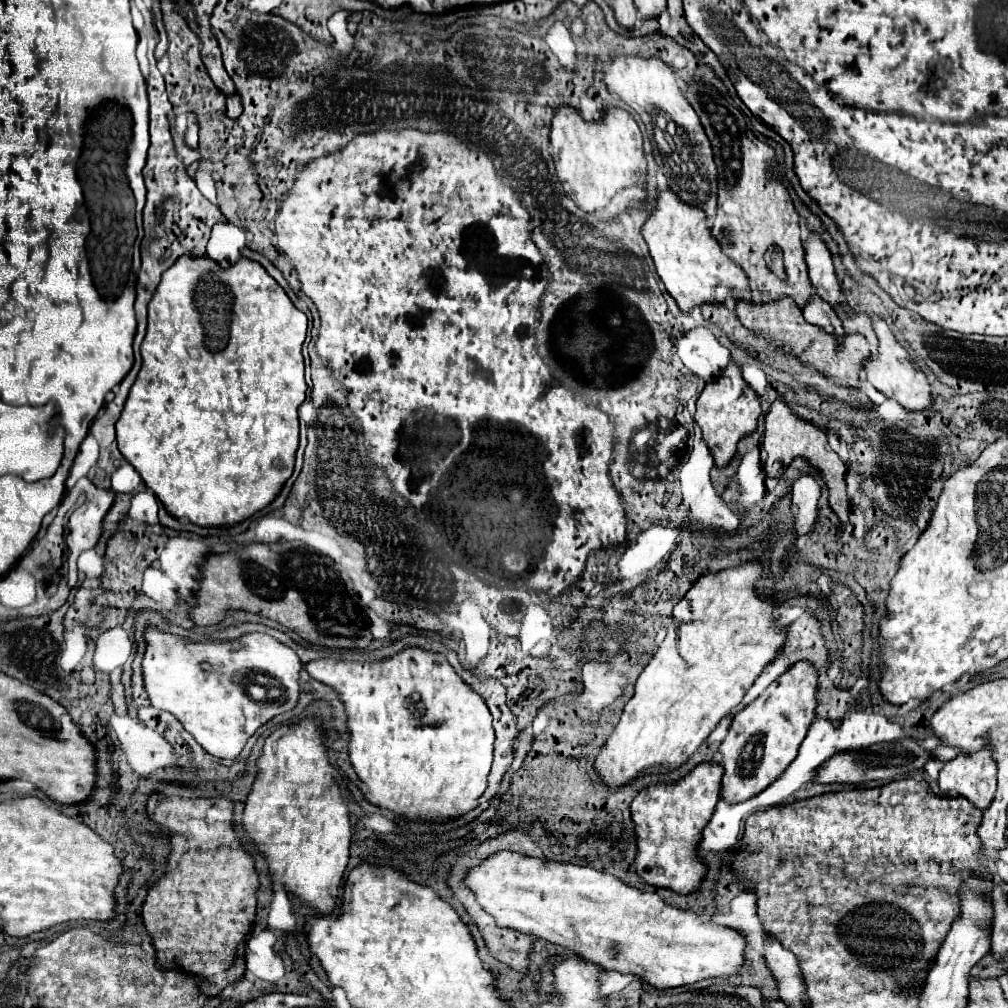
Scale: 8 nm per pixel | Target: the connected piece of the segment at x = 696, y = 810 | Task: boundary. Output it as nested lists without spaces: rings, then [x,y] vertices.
[[[700,763],[678,781],[656,783],[638,791],[630,805],[630,811],[638,841],[636,871],[644,879],[644,883],[654,887],[666,887],[676,893],[692,893],[698,889],[706,867],[696,857],[696,845],[720,797],[722,775],[722,765]]]

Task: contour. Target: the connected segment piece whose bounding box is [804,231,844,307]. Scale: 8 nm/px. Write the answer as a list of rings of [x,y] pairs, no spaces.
[[[812,231],[806,237],[804,249],[806,249],[806,265],[808,265],[814,291],[832,307],[836,303],[844,303],[844,297],[840,293],[840,283],[836,279],[834,265],[832,265],[832,255],[816,231]]]

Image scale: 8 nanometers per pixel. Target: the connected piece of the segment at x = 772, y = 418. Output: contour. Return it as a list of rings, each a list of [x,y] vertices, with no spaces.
[[[778,397],[770,405],[770,411],[766,413],[766,427],[764,427],[762,449],[764,449],[764,471],[766,471],[768,477],[778,477],[778,473],[784,467],[788,467],[794,457],[806,457],[822,473],[822,479],[828,485],[830,507],[836,511],[836,515],[840,517],[842,523],[848,521],[850,499],[848,499],[846,483],[844,483],[844,475],[846,475],[844,461],[838,457],[838,453],[832,451],[826,431],[822,427],[814,425],[812,421],[806,421],[806,419],[798,417],[796,413],[792,413],[792,409],[786,405],[786,401],[782,397]]]

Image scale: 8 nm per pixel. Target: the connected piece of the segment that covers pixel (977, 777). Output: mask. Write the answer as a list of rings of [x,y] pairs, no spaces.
[[[982,747],[976,753],[958,755],[956,759],[946,761],[944,767],[940,769],[940,775],[938,775],[938,785],[940,785],[942,795],[962,795],[972,805],[976,805],[978,809],[986,809],[992,803],[992,799],[994,799],[996,773],[998,773],[996,761],[994,761],[990,751],[992,751],[992,747]]]

